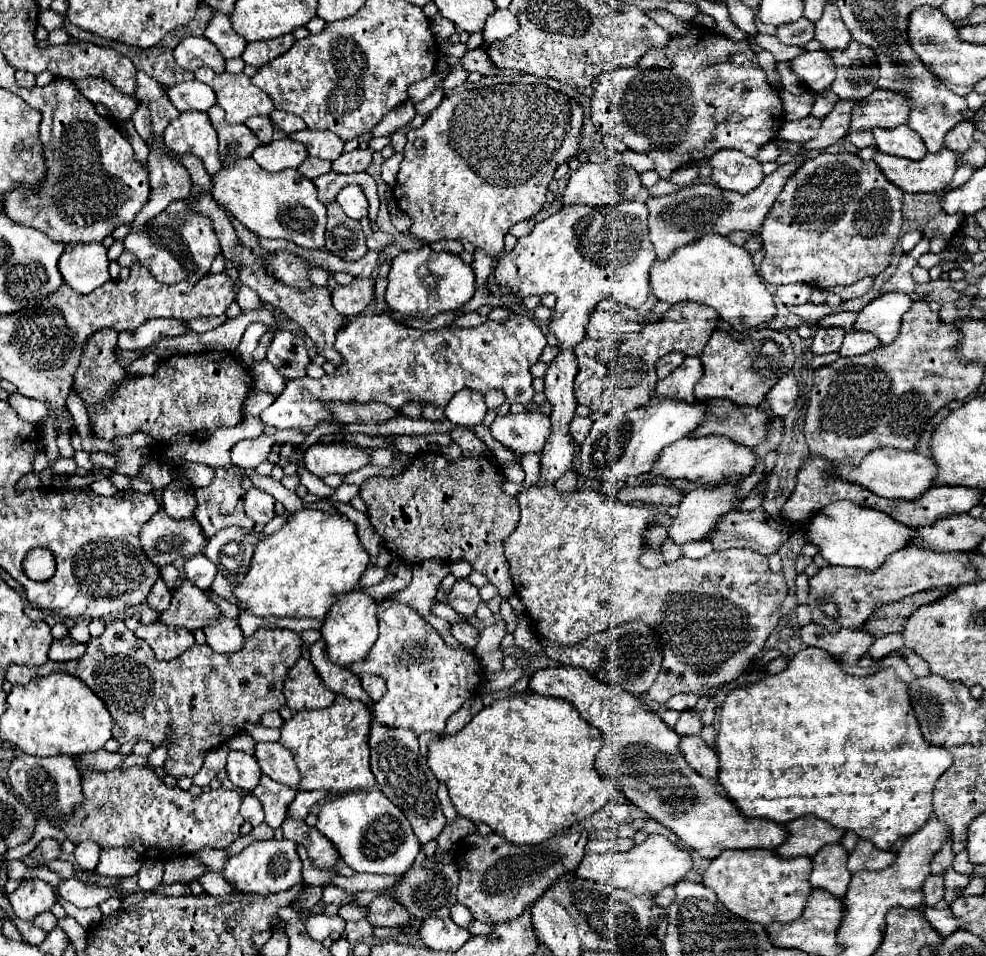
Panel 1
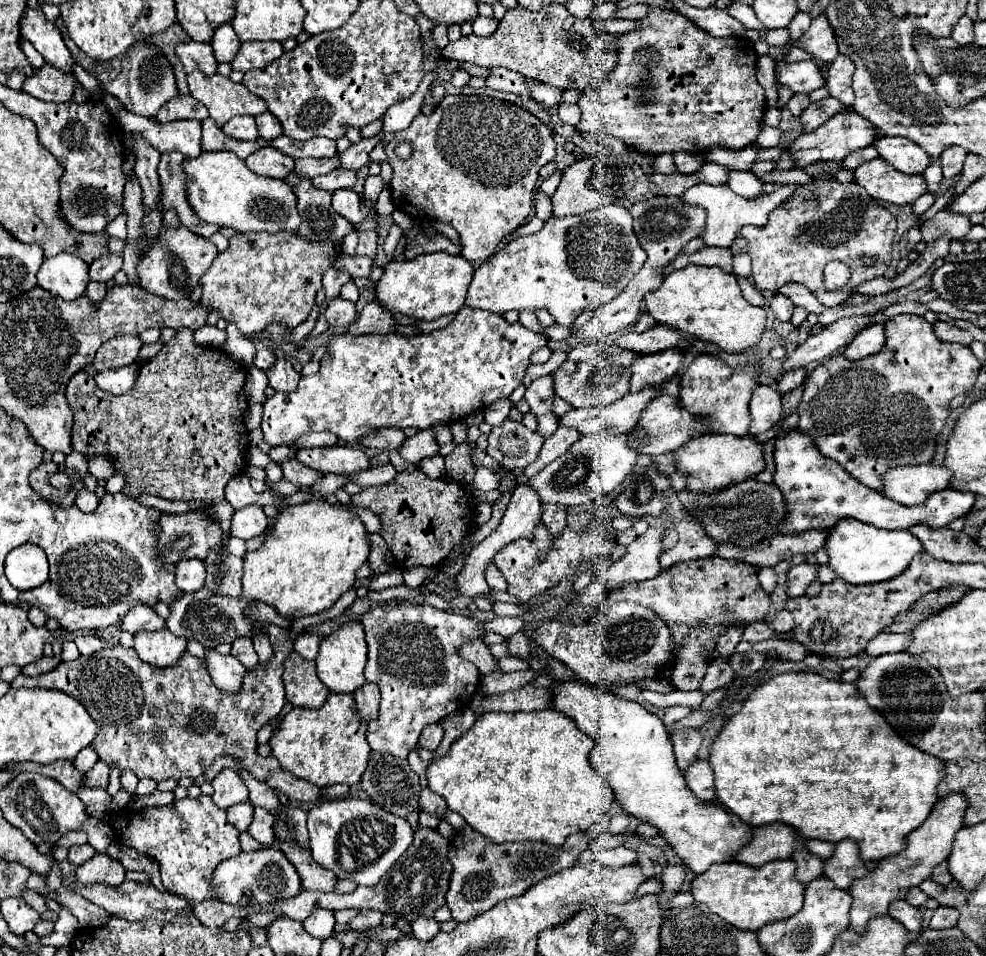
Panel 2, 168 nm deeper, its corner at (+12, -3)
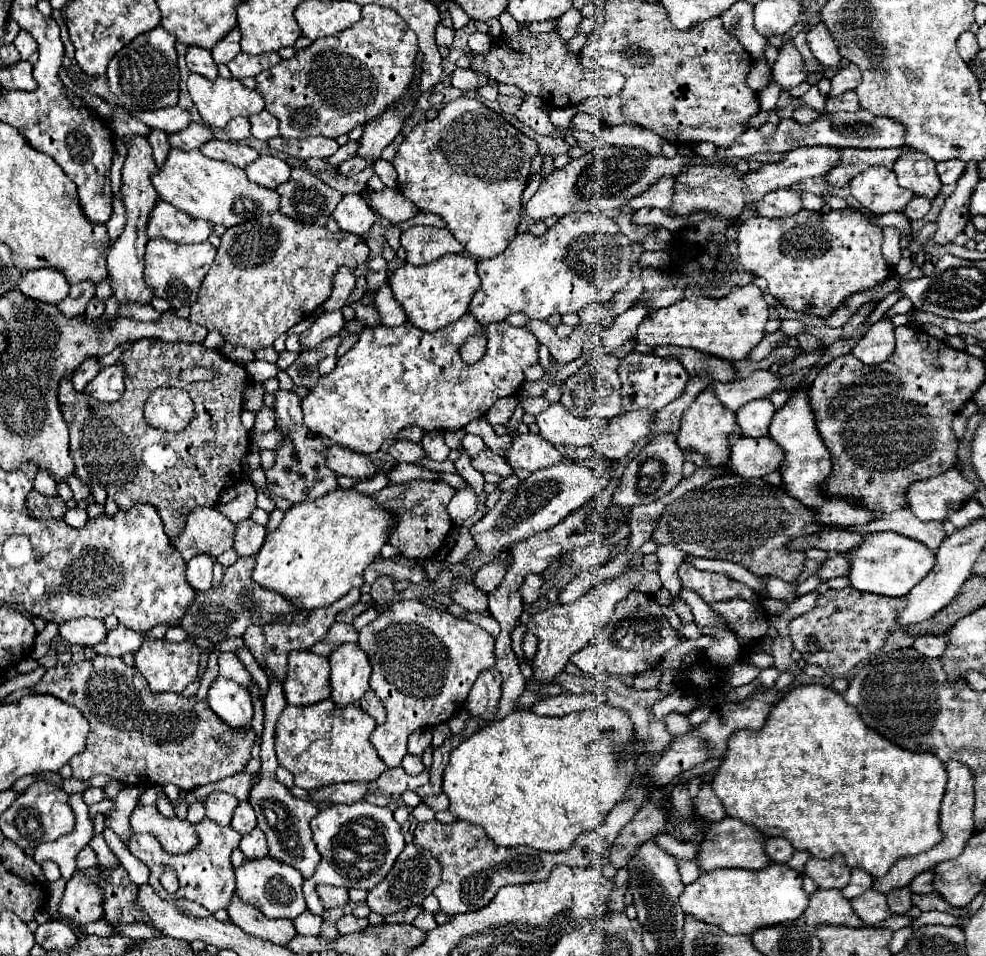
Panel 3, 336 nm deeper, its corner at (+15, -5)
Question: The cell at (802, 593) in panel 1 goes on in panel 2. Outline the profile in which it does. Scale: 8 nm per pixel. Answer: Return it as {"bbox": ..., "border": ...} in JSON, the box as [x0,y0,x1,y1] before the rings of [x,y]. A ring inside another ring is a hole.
{"bbox":[788,563,816,599],"border":[[[800,563],[788,571],[788,597],[796,599],[806,593],[806,587],[816,579],[816,565]]]}

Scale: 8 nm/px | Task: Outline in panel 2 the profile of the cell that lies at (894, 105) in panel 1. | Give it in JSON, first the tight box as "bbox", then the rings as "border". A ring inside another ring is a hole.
{"bbox":[792,111,876,167],"border":[[[844,111],[844,115],[836,115],[836,119],[828,119],[828,123],[820,125],[816,131],[812,133],[802,133],[792,145],[792,153],[796,159],[798,167],[806,167],[808,163],[814,161],[840,161],[844,159],[848,153],[868,147],[872,145],[876,139],[876,127],[872,127],[872,123],[868,123],[868,119],[860,119],[860,115],[856,115],[856,111]]]}

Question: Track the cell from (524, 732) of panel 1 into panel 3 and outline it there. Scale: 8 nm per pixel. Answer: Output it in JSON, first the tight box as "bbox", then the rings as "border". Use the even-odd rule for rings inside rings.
{"bbox":[443,703,637,851],"border":[[[605,703],[603,709],[599,711],[577,711],[577,713],[569,713],[565,717],[541,717],[535,715],[533,711],[515,711],[511,715],[507,715],[505,719],[499,719],[495,723],[491,723],[487,729],[481,729],[479,733],[473,733],[469,739],[463,739],[461,745],[451,753],[451,761],[445,769],[443,775],[443,791],[451,801],[449,811],[457,817],[457,819],[465,819],[469,823],[481,825],[487,833],[487,837],[491,837],[497,845],[501,847],[519,847],[519,845],[527,845],[539,851],[565,851],[573,845],[573,841],[577,839],[577,835],[595,829],[597,825],[601,825],[607,817],[607,813],[623,799],[627,787],[631,785],[631,773],[625,765],[619,763],[619,755],[633,755],[633,777],[637,771],[637,755],[635,755],[635,731],[633,731],[633,723],[629,719],[629,715],[623,709],[611,707]]]}

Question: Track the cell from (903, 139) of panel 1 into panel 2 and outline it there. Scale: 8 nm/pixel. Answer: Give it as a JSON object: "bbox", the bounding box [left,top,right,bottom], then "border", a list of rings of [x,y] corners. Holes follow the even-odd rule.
{"bbox":[874,137,930,173],"border":[[[880,137],[874,141],[874,147],[878,149],[880,157],[888,161],[892,167],[896,167],[902,173],[924,173],[930,159],[928,153],[922,151],[916,143],[910,139],[900,137]]]}

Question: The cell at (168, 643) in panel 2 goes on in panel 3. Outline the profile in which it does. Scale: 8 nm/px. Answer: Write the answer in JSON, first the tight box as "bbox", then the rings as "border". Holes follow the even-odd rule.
{"bbox":[135,639,201,691],"border":[[[157,639],[157,641],[145,641],[139,651],[135,653],[135,667],[141,671],[145,681],[153,691],[183,691],[189,683],[195,681],[197,671],[199,671],[199,655],[201,649],[193,641],[183,641],[183,643],[173,643],[167,639]]]}

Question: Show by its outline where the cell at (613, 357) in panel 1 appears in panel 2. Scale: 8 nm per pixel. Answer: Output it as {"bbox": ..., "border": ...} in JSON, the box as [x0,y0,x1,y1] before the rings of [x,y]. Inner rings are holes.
{"bbox":[554,343,640,407],"border":[[[580,343],[570,353],[568,359],[554,371],[554,387],[560,399],[566,399],[572,407],[594,407],[610,405],[628,393],[628,383],[632,375],[632,363],[640,359],[640,353],[614,347],[598,347],[598,343]]]}

